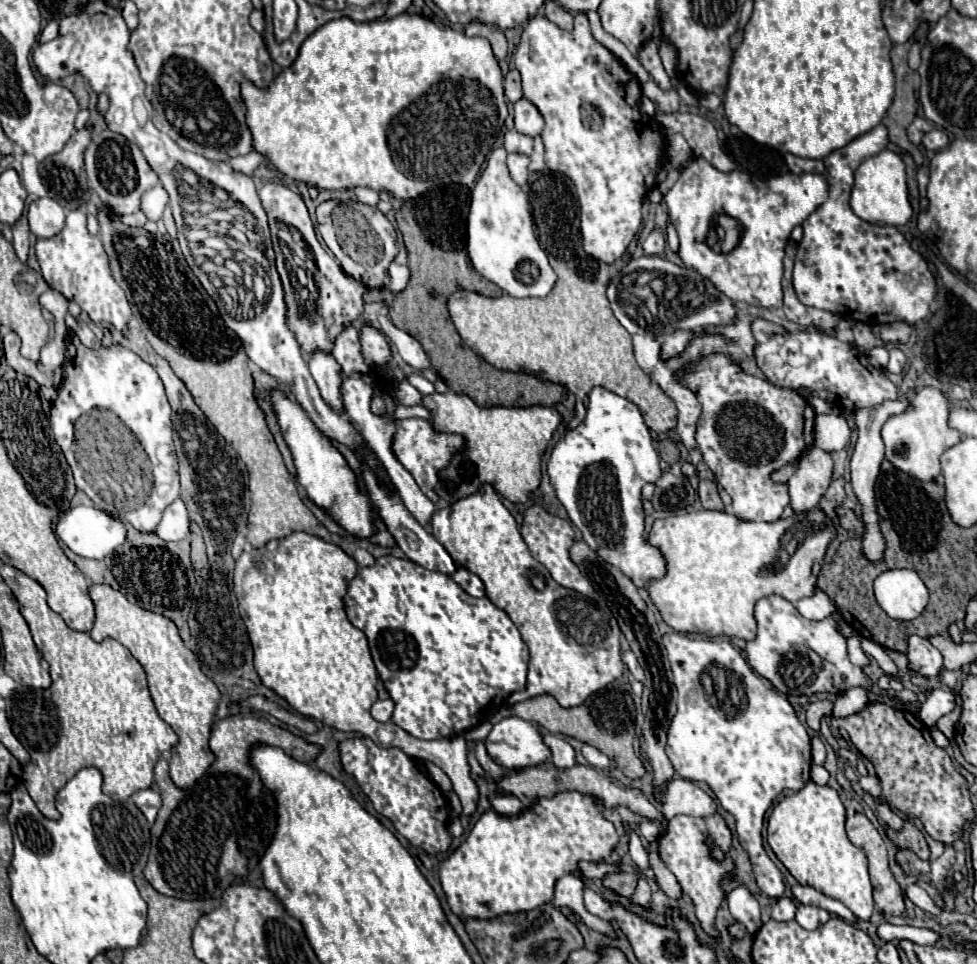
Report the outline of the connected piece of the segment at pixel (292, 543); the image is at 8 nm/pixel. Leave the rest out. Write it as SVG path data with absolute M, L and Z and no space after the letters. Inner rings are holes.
M294 532L280 540L270 540L264 548L252 550L252 564L242 580L242 590L236 592L240 616L246 624L250 644L254 650L254 668L262 680L262 684L270 690L274 690L280 698L284 698L292 710L298 714L320 720L324 718L324 724L330 728L342 730L342 732L358 732L362 736L368 736L378 746L386 748L400 748L404 754L420 760L430 760L436 766L440 766L448 778L452 780L452 788L458 794L462 802L462 814L470 816L476 810L478 800L478 788L476 782L470 778L470 766L466 762L466 740L464 736L452 736L452 738L440 738L440 740L418 740L398 728L396 724L380 724L370 716L370 706L376 702L376 682L378 674L370 656L368 640L362 630L350 624L344 612L342 598L346 594L348 581L356 576L358 564L336 544L324 542L322 538L310 536L306 532ZM380 730L388 730L394 734L394 742L384 744L378 738Z

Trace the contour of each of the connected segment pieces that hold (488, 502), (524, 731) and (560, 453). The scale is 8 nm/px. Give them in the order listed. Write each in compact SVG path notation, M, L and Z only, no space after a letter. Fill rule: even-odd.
M484 484L476 494L454 502L452 512L450 506L436 510L430 524L434 538L448 552L454 546L452 560L484 582L486 596L520 628L522 640L530 650L526 688L510 694L510 705L550 694L564 708L580 706L590 694L622 676L620 628L614 628L614 618L610 620L604 614L596 618L590 608L594 604L586 596L552 580L550 572L530 554L514 516L500 502L492 484Z
M508 716L494 724L484 744L488 754L508 770L534 766L550 758L550 750L544 746L536 726L518 716Z
M594 388L588 396L586 418L570 430L552 450L548 462L548 476L558 494L558 500L566 508L572 524L582 532L584 542L608 564L616 566L638 588L646 588L650 582L666 576L666 560L662 552L644 538L644 510L642 510L642 486L656 482L660 476L660 456L652 446L652 436L642 420L636 404L606 390Z

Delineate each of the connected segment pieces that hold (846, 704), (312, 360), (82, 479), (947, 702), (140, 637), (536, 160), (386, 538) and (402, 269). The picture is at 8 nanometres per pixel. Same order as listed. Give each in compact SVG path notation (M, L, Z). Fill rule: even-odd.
M853 688L843 692L834 700L832 716L852 716L860 712L868 703L868 695L862 688Z
M314 350L308 354L308 366L312 372L314 382L318 384L318 390L324 398L324 402L338 414L344 414L344 402L342 402L342 366L332 356L332 352L326 350Z
M70 334L68 338L68 348L66 348L66 362L64 362L64 382L60 386L60 396L58 400L52 404L50 410L50 428L54 434L56 444L62 448L72 472L74 472L74 480L76 486L80 490L86 492L86 496L94 502L96 508L102 508L104 512L110 512L110 516L118 516L124 522L130 522L134 528L138 528L140 532L156 532L160 520L162 520L162 512L180 496L180 480L178 480L178 458L174 452L174 444L172 444L172 422L170 422L170 404L166 400L162 382L158 378L158 374L154 372L154 368L144 362L136 352L132 352L130 348L124 348L120 344L112 344L108 348L100 348L100 350L90 350L86 348L76 334Z
M936 688L932 690L932 694L926 698L926 702L922 704L920 708L920 720L926 724L926 726L934 726L938 718L950 714L952 710L956 708L956 696L948 690L942 690L942 688Z
M92 584L90 596L96 606L96 622L90 636L96 642L102 642L104 638L118 640L142 664L160 718L168 726L172 726L172 730L180 738L178 744L172 748L170 778L182 790L192 788L216 760L214 752L208 746L208 740L212 734L212 724L220 702L220 690L200 670L196 656L182 644L178 628L174 626L172 620L166 620L160 614L130 604L118 590L106 584Z
M536 136L534 138L534 152L530 156L530 166L528 166L530 172L540 172L544 170L544 144L542 144L542 138Z
M376 516L376 526L378 526L378 534L370 538L370 542L376 542L380 546L394 546L394 538L390 536L390 532L386 532L386 526L382 524L382 520Z
M392 262L392 264L390 264L390 278L392 278L390 290L392 290L392 292L402 292L402 290L406 288L406 284L408 284L410 270L408 270L406 266L398 264L398 262Z

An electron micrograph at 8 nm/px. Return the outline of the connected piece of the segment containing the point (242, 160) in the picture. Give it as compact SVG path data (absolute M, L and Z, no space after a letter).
M250 152L250 156L238 156L234 160L230 160L230 166L236 170L236 172L242 172L242 174L248 174L252 176L252 172L264 162L264 156L260 152Z

